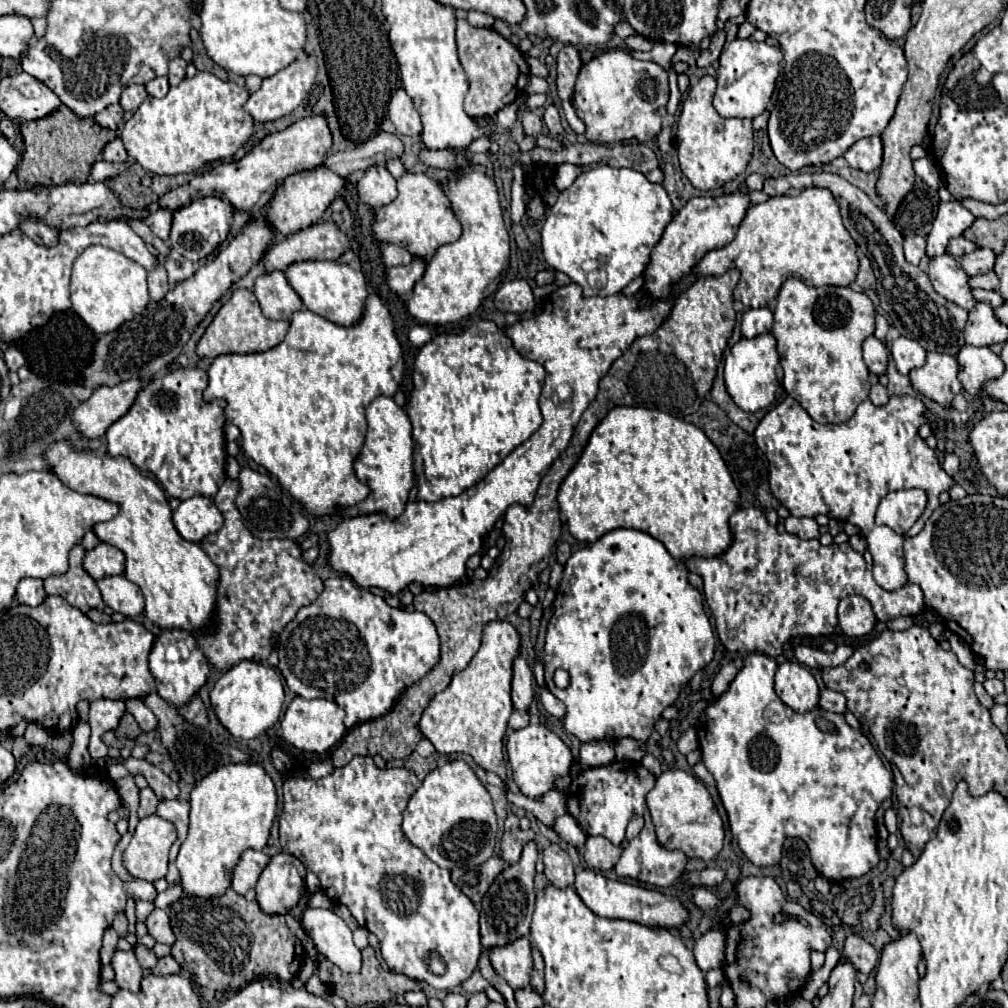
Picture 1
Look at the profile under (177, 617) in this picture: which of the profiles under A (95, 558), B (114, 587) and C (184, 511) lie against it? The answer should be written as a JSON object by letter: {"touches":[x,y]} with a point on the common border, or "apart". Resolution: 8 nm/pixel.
{"A":{"touches":[120,551]},"B":{"touches":[140,590]},"C":{"touches":[180,533]}}

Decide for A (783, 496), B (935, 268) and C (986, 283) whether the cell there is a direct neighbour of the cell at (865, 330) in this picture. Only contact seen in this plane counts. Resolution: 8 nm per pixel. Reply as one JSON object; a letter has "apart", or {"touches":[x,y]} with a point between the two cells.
{"A":{"touches":[817,421]},"B":"apart","C":"apart"}

